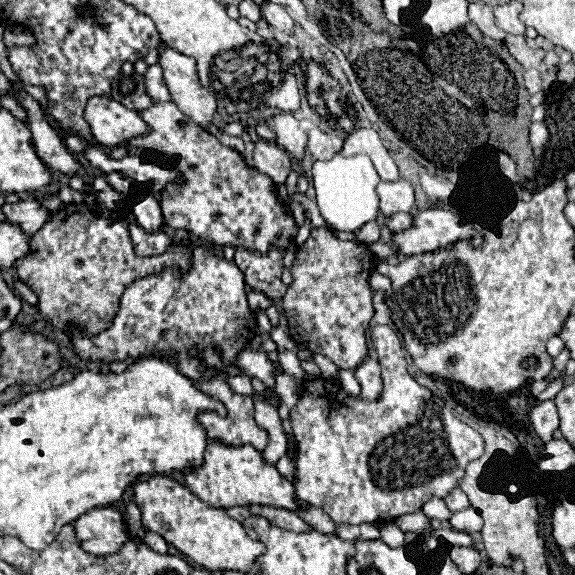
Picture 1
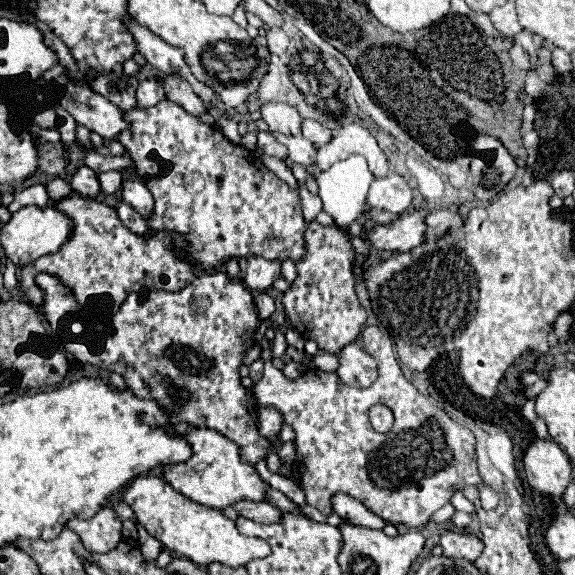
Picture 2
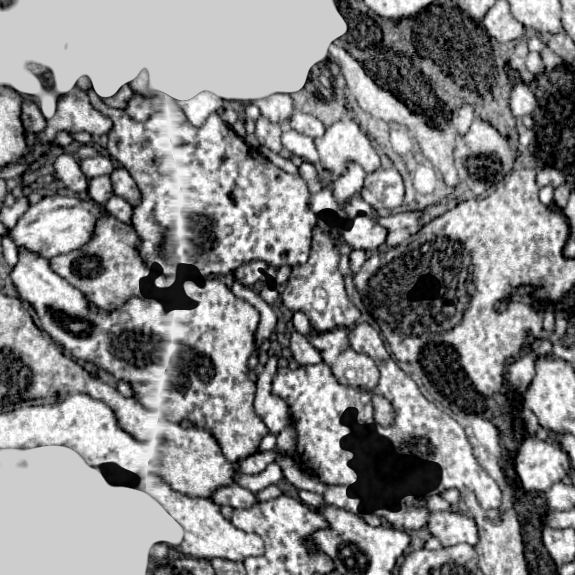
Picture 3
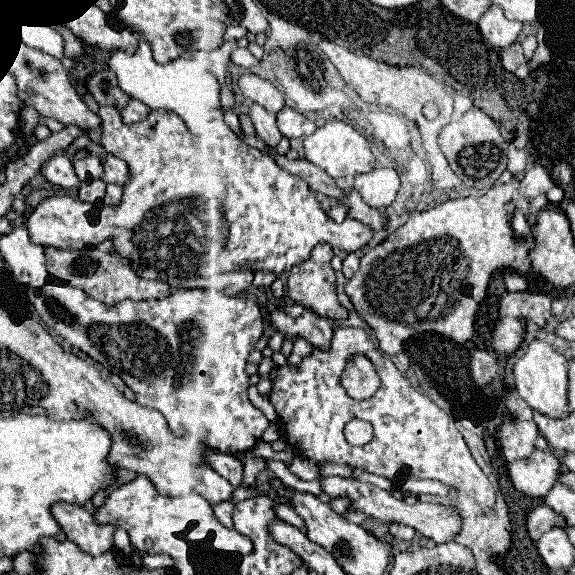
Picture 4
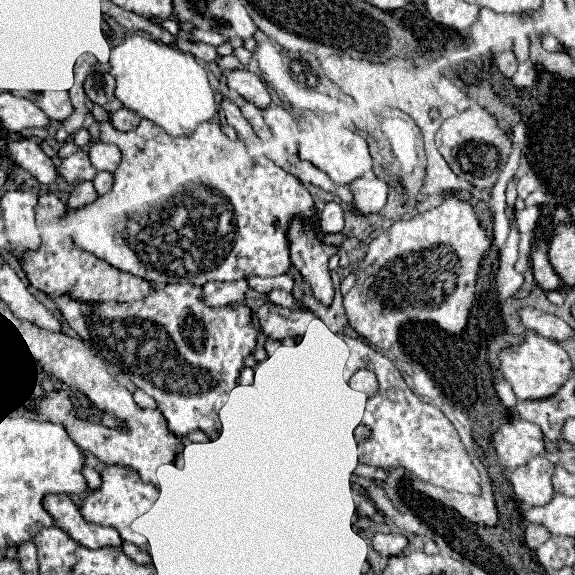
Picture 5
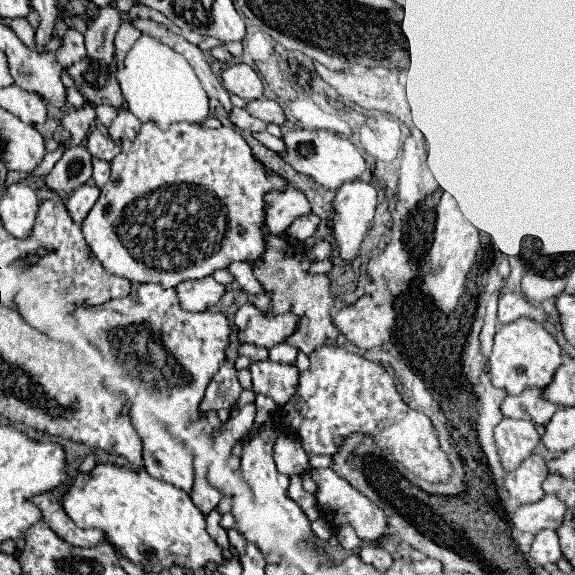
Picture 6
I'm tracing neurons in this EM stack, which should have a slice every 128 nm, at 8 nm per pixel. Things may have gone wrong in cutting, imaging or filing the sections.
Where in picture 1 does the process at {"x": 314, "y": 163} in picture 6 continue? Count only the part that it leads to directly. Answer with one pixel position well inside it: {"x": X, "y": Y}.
{"x": 362, "y": 141}

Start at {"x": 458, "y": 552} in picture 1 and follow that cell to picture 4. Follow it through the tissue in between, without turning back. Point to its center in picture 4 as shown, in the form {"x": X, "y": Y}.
{"x": 439, "y": 522}

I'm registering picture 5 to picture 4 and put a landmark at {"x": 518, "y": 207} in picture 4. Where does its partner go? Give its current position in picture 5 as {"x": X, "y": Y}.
{"x": 522, "y": 210}

